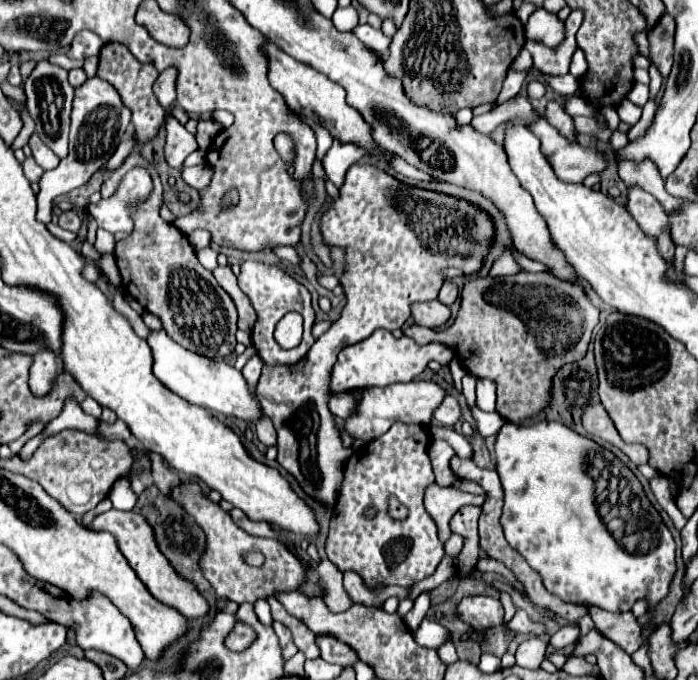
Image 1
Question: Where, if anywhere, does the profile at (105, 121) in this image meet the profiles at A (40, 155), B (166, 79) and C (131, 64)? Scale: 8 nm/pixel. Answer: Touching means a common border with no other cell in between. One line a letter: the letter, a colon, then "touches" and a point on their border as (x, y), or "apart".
A: touches (53, 167)
B: apart
C: touches (119, 96)

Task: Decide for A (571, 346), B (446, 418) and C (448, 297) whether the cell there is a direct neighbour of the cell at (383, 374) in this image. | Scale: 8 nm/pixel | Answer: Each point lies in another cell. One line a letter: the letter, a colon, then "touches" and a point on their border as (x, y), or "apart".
A: touches (431, 342)
B: apart
C: apart

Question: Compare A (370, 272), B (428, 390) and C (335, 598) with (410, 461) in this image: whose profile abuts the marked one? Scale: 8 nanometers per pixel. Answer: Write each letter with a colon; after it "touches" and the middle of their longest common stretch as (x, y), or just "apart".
A: touches (343, 479)
B: touches (401, 422)
C: touches (334, 564)

